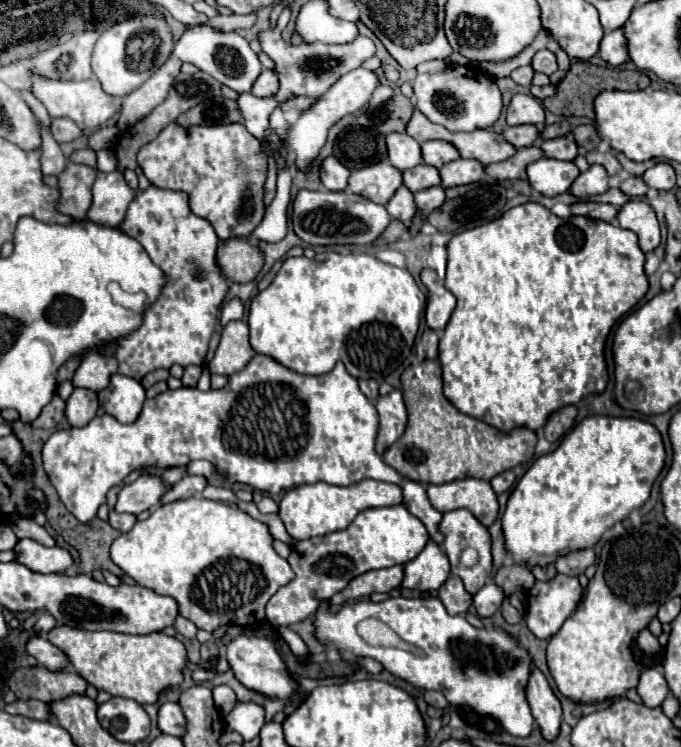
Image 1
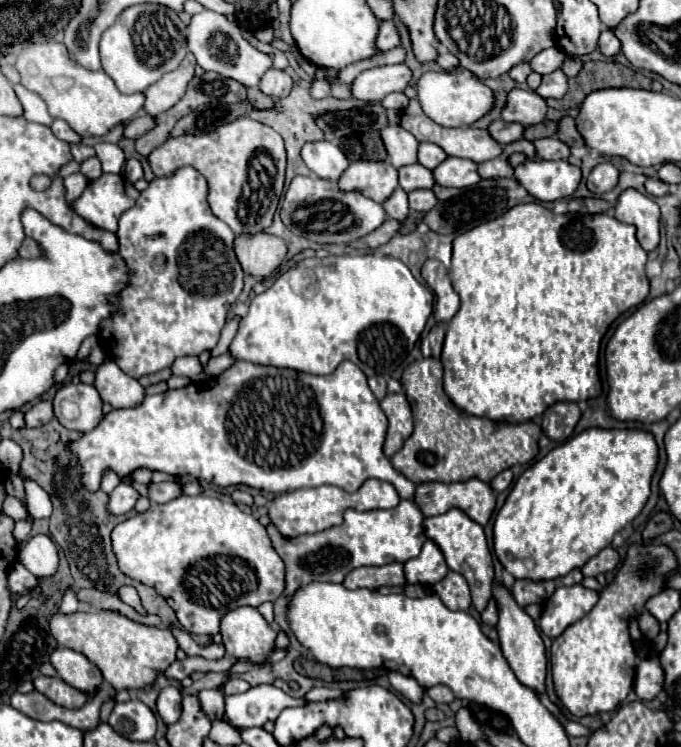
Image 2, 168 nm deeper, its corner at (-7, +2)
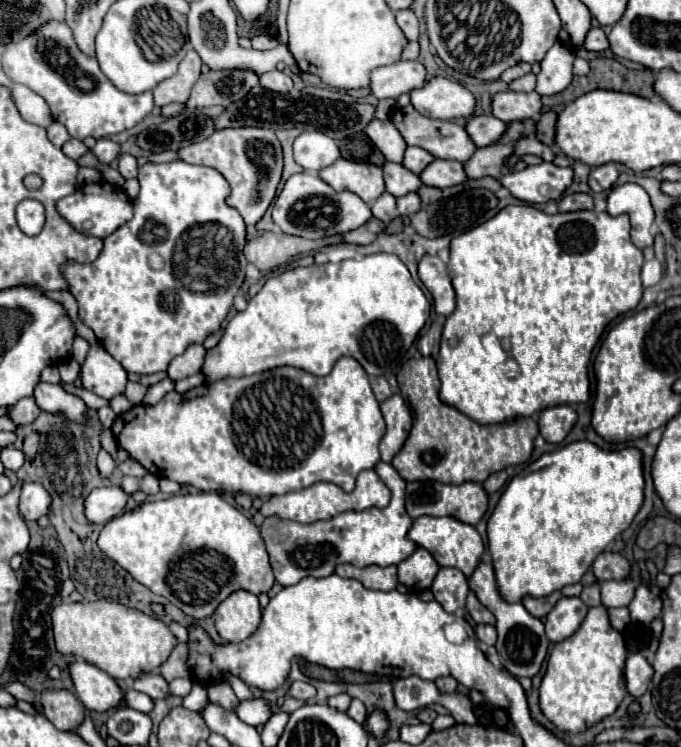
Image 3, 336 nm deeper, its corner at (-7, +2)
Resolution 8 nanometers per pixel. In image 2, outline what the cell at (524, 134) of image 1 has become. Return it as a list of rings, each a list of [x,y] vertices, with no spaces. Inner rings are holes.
[[[495,120],[489,124],[487,132],[491,134],[491,138],[495,138],[499,144],[509,144],[515,142],[523,136],[523,126],[515,124],[515,122],[503,122],[503,120]]]

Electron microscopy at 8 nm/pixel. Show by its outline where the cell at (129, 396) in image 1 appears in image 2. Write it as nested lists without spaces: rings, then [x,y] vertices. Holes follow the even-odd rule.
[[[105,360],[95,368],[95,388],[103,402],[109,402],[113,408],[131,408],[145,398],[143,386],[127,376],[113,360]]]

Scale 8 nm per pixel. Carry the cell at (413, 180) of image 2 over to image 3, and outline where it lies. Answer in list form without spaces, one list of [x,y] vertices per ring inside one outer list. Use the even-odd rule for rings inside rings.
[[[387,162],[383,164],[383,172],[385,172],[385,186],[387,186],[387,192],[391,192],[393,196],[405,196],[409,192],[417,192],[421,188],[421,178],[407,170],[403,164],[393,164],[393,162]]]

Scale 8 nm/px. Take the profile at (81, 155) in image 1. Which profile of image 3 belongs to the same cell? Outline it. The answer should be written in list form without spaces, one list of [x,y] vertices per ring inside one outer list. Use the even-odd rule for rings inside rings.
[[[71,138],[69,142],[63,144],[63,152],[65,152],[71,160],[79,160],[87,150],[89,150],[89,148],[87,148],[81,140],[75,140],[75,138]]]

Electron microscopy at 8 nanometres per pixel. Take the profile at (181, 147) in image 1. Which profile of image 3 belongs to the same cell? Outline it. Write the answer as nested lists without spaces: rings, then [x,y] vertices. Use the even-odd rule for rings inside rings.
[[[255,126],[223,128],[223,130],[215,130],[215,134],[211,134],[201,142],[177,150],[177,154],[179,160],[187,164],[211,166],[223,174],[223,178],[231,186],[227,204],[241,214],[247,228],[253,228],[263,218],[265,210],[275,198],[281,180],[281,170],[283,170],[283,152],[273,130],[255,128]]]

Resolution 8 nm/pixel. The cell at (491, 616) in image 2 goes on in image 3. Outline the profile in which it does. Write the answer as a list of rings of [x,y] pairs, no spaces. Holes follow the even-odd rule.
[[[477,624],[475,634],[477,634],[479,642],[483,642],[487,646],[495,644],[495,640],[497,640],[497,632],[495,632],[495,626],[493,624]]]

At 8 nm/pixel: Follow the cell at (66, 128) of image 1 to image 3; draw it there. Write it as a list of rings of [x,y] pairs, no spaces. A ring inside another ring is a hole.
[[[53,122],[49,128],[47,128],[47,136],[49,136],[49,140],[55,144],[55,146],[63,146],[71,136],[69,136],[69,132],[67,132],[67,128],[63,126],[63,124],[59,124],[59,122]]]

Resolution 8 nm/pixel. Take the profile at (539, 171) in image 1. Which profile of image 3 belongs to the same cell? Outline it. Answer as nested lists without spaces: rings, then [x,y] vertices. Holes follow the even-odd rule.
[[[553,162],[539,166],[527,166],[517,172],[509,172],[501,178],[501,184],[519,200],[529,204],[541,204],[559,200],[573,182],[573,168],[561,168]]]

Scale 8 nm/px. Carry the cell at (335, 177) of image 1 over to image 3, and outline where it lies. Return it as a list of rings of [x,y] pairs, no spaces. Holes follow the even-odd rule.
[[[319,132],[299,134],[293,144],[293,150],[295,150],[297,164],[301,164],[305,170],[313,170],[313,172],[319,172],[319,170],[331,166],[341,156],[337,144]]]

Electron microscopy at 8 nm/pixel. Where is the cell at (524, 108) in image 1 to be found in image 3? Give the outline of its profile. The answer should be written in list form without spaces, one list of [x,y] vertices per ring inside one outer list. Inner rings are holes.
[[[499,92],[493,96],[493,116],[503,122],[525,120],[541,112],[541,96],[537,92]]]

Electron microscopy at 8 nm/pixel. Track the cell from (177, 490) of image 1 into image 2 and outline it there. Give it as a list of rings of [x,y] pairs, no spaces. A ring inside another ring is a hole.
[[[161,482],[161,484],[149,484],[149,500],[153,504],[163,504],[173,498],[181,496],[181,486],[177,482]]]

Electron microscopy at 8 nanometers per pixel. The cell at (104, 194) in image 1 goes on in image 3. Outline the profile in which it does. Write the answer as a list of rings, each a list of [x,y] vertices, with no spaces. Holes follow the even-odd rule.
[[[97,182],[97,184],[79,186],[73,194],[61,198],[57,202],[57,210],[67,222],[71,222],[71,226],[75,226],[75,230],[97,238],[107,238],[131,218],[133,202],[121,188],[115,188],[109,182]]]

